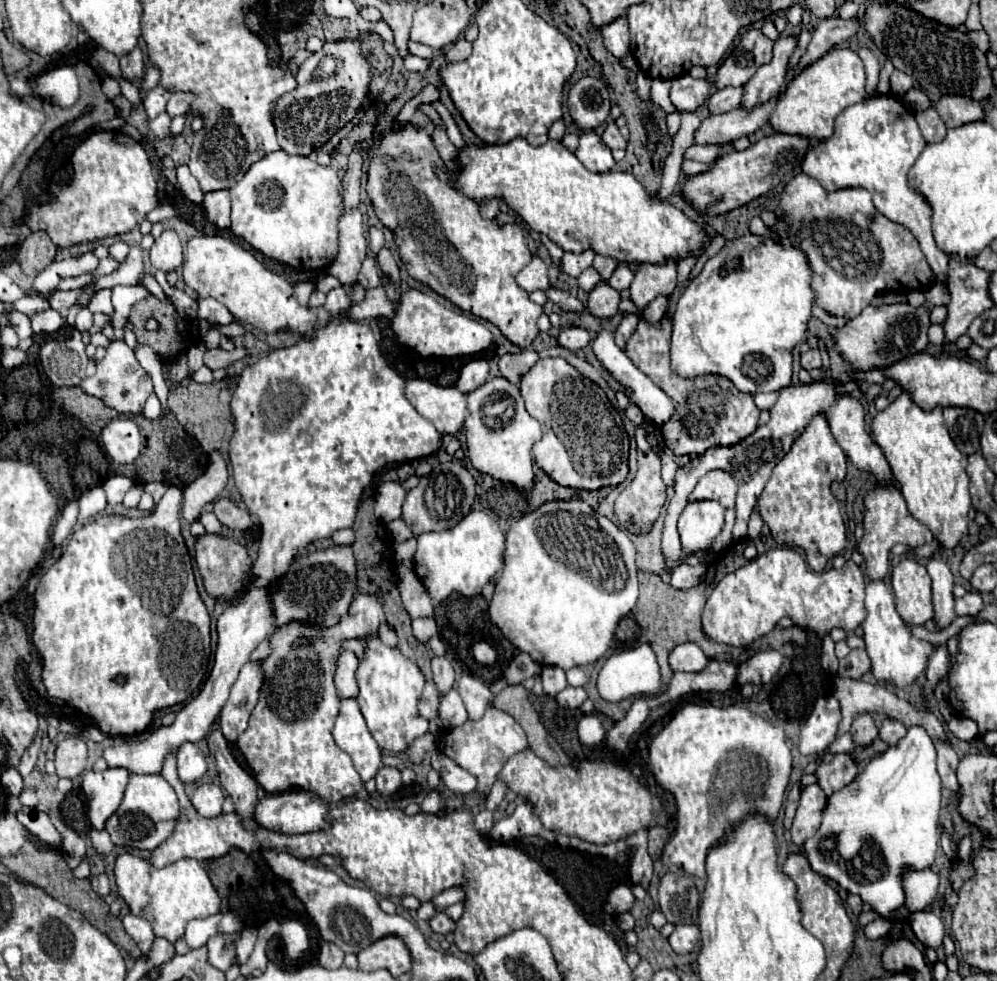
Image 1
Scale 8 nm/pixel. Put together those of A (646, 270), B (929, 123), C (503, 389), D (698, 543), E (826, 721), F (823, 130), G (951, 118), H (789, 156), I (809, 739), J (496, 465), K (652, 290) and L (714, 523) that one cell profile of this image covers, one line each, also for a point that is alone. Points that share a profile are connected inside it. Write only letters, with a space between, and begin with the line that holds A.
A K
B
C J
D L
E I
F
G
H

